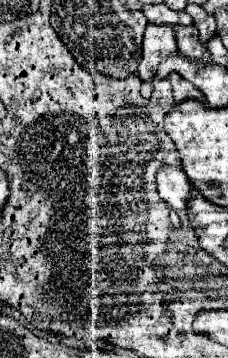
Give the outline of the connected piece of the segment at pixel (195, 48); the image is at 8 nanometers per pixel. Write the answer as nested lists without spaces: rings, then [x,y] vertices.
[[[175,26],[173,30],[175,30],[175,38],[177,38],[177,46],[179,46],[181,56],[185,56],[193,62],[203,62],[203,64],[211,62],[209,50],[197,38],[195,26]]]

